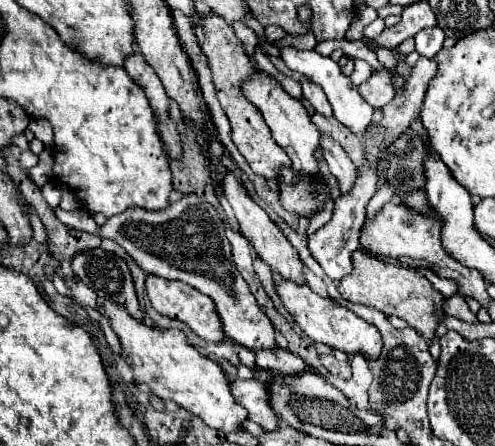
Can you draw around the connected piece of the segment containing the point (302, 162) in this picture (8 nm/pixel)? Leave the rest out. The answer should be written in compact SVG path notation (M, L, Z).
M257 72L249 82L243 84L243 94L261 110L267 126L271 128L273 132L273 138L275 142L287 152L287 156L291 158L293 162L293 170L295 172L301 172L303 176L309 176L309 178L317 178L319 176L319 164L315 160L315 150L319 146L319 138L321 134L317 132L315 124L309 120L309 114L307 110L303 108L301 100L289 96L275 80L267 78L263 72Z

